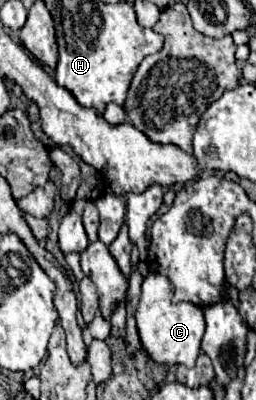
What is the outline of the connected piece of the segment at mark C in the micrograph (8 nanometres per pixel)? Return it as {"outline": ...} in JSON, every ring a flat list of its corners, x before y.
{"outline":[[151,273,143,281,143,293,139,299,139,307,135,313,137,319,137,331,143,349,149,353,149,357,155,363,161,365,185,365,193,367,195,359,199,355,201,337,205,333,205,319,203,311,193,303,171,303,171,281,165,275]]}

